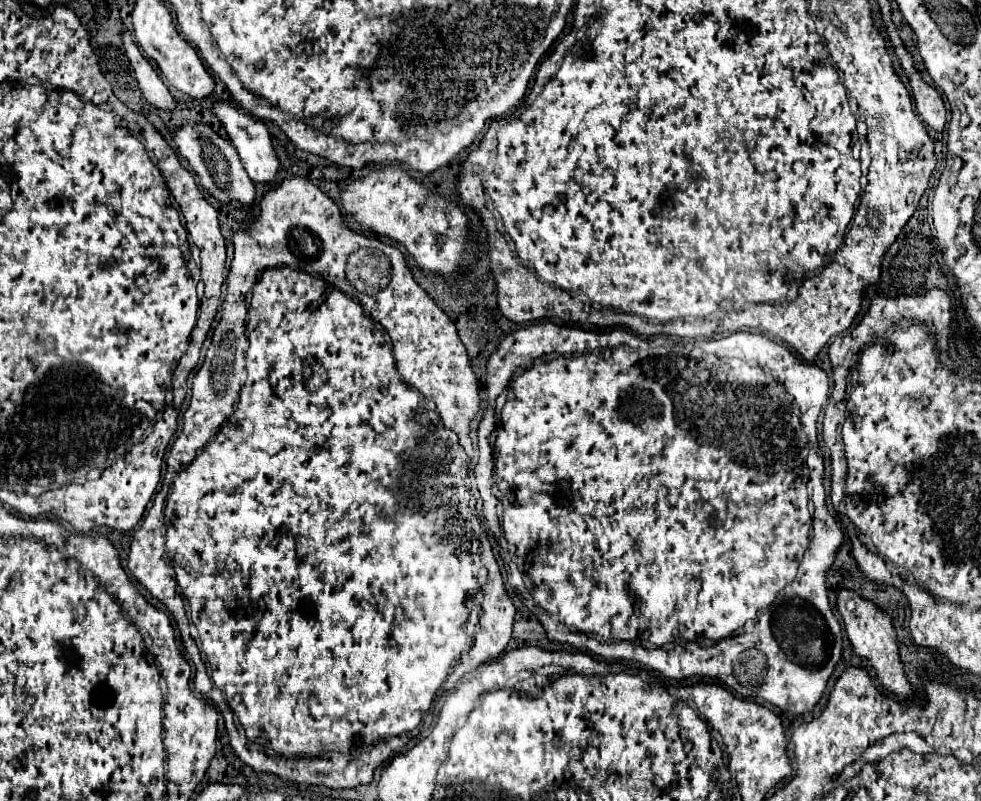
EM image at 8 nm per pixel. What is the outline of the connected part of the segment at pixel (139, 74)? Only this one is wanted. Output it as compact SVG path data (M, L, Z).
M127 31L123 33L123 47L125 47L125 53L127 53L133 69L135 69L135 77L139 81L143 97L159 109L175 109L175 99L171 97L169 89L163 85L163 81L159 79L159 75L151 67L151 63L141 55L131 33L127 33Z

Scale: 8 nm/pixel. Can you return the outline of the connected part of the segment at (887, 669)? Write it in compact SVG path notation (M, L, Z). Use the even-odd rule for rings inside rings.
M841 589L837 595L837 611L843 617L843 625L847 631L847 637L853 645L853 651L861 657L867 657L873 669L877 671L877 677L883 687L897 695L911 695L909 683L903 679L903 667L899 661L899 651L897 651L897 635L891 625L891 617L883 611L879 611L871 601L861 599L855 591Z

